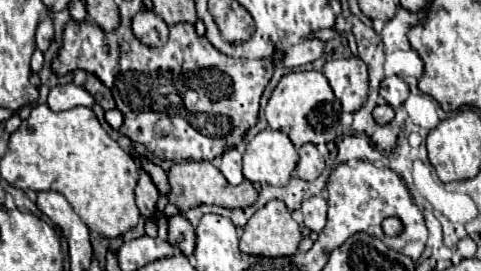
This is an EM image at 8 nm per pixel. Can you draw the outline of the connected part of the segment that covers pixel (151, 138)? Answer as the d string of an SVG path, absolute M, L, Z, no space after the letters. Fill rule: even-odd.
M69 21L63 29L61 49L51 63L51 69L57 75L67 75L77 69L97 75L109 87L109 91L113 93L113 99L117 103L117 109L125 117L121 133L127 135L133 143L145 145L155 157L171 159L175 163L189 161L189 159L213 161L225 149L235 147L241 141L241 137L257 123L259 99L261 99L263 89L267 87L269 79L273 77L273 61L271 59L255 59L253 61L253 59L235 59L235 57L223 55L209 43L209 39L205 35L197 35L197 31L191 23L173 25L171 33L169 33L169 41L163 47L147 47L141 41L137 41L131 31L129 31L129 51L121 49L121 51L117 51L117 55L111 55L107 45L109 45L107 35L97 25L87 23L87 21L81 21L81 23ZM167 69L173 71L175 79L153 79L159 71L167 71ZM201 71L213 71L215 77L205 77L205 81L199 77L197 89L189 87L187 79L191 77L191 73L201 73ZM217 77L229 81L229 91L219 97L215 97L215 79ZM159 123L169 123L169 131L159 131Z

